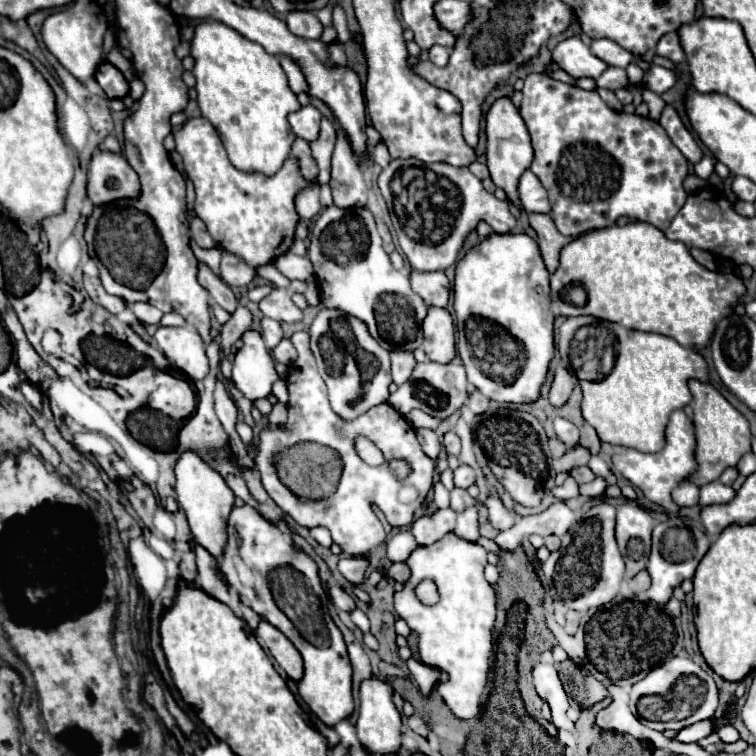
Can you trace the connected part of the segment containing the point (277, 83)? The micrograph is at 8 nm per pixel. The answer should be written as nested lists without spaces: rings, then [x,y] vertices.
[[[204,19],[194,27],[194,37],[190,41],[190,55],[194,57],[194,77],[196,77],[196,91],[198,91],[198,105],[202,115],[214,125],[218,131],[232,165],[240,171],[260,171],[266,175],[274,175],[284,159],[290,155],[290,147],[294,141],[294,133],[288,125],[288,113],[298,111],[300,103],[296,95],[288,87],[288,77],[280,67],[278,59],[264,51],[262,45],[246,39],[232,27]]]

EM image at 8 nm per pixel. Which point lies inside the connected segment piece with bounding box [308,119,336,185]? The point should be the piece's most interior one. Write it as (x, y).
(322, 147)

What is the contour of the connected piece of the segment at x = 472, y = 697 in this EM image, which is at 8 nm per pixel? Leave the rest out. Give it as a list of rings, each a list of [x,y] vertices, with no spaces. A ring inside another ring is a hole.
[[[446,533],[432,545],[416,547],[406,559],[406,565],[410,567],[410,579],[404,583],[402,591],[394,593],[394,609],[408,627],[418,633],[422,663],[444,671],[436,685],[440,697],[456,717],[474,719],[480,713],[480,697],[490,669],[492,629],[496,619],[496,593],[484,579],[486,549],[454,533]],[[422,579],[434,579],[438,583],[440,601],[434,607],[424,607],[414,595],[414,587]]]

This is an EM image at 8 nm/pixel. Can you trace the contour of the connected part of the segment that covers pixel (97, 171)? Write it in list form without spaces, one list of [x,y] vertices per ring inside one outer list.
[[[100,151],[88,163],[88,197],[104,205],[124,197],[138,197],[140,183],[128,161],[120,153]]]

